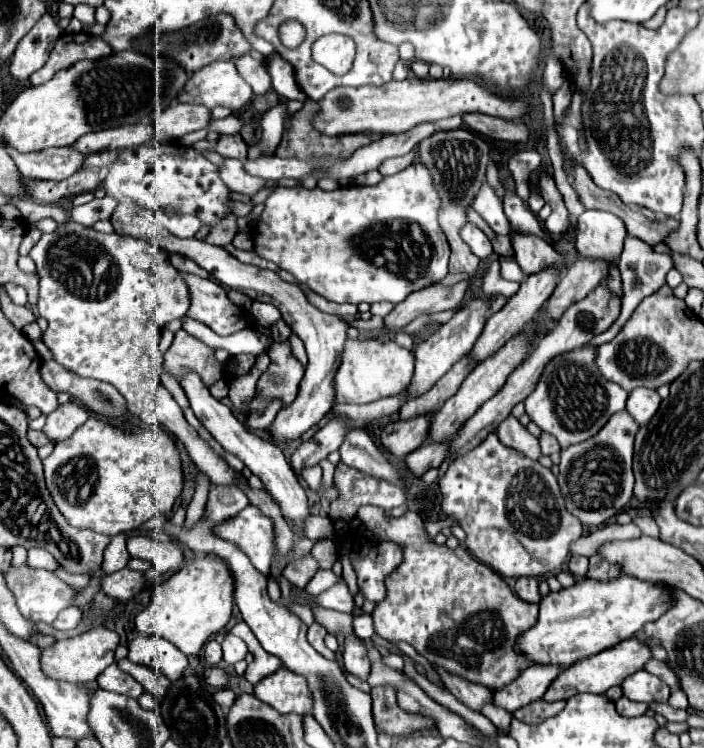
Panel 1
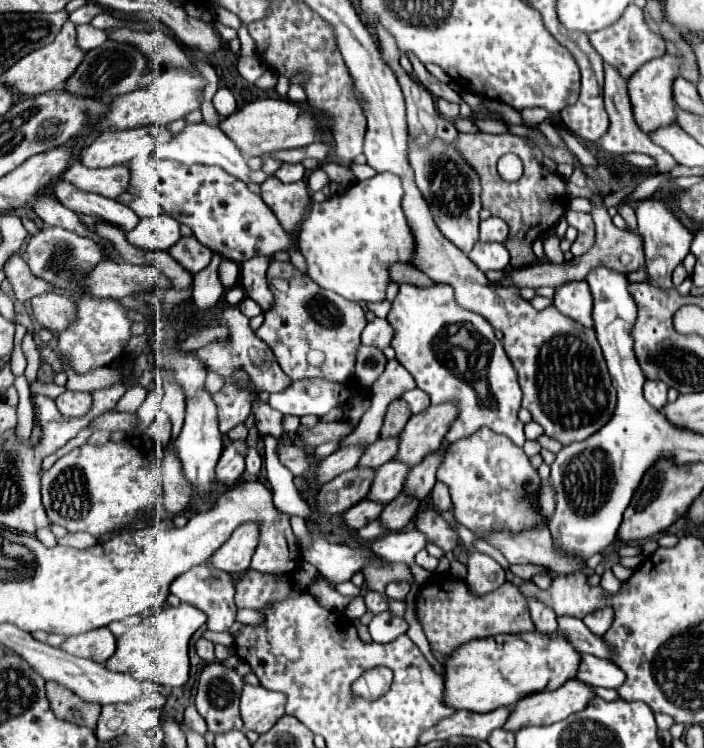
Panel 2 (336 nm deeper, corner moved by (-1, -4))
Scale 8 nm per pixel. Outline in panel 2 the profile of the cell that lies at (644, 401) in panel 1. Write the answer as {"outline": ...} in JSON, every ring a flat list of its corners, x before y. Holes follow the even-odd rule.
{"outline":[[646,381,644,383,644,397,654,409,662,409,666,405,666,385,658,381]]}

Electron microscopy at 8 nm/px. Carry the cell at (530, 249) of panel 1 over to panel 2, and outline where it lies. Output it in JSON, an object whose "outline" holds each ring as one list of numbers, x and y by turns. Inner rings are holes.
{"outline":[[568,281,560,287,554,289,554,307,582,323,584,327,592,327,592,319,590,319,590,289,588,289,588,283,586,281]]}

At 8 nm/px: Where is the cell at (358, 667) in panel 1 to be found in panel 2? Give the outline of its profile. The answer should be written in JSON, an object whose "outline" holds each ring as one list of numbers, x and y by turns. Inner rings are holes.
{"outline":[[372,591,364,595,364,603,366,603,366,611,372,613,372,615,382,613,382,611,386,611,386,607,388,607,388,605,386,605,386,599,384,599,382,595,374,595]]}

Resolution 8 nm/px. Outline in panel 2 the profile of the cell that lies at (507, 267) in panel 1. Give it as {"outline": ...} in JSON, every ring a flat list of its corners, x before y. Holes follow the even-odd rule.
{"outline":[[450,285,400,287,388,321,394,329,390,345,396,351,396,359,414,377,416,387,426,391,432,403,458,399,460,415,446,433,444,443,454,443,488,427,506,435,514,445,524,445,524,423,518,421,522,391,516,371,502,341,496,339,494,327,482,315,460,307]]}

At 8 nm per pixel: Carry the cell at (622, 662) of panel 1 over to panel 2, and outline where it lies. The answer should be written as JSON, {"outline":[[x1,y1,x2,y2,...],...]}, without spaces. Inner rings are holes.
{"outline":[[570,679,562,687,544,693,532,693,518,701,506,721,504,729,518,731,526,725,550,725,566,719,572,713,582,711,596,697,592,685]]}

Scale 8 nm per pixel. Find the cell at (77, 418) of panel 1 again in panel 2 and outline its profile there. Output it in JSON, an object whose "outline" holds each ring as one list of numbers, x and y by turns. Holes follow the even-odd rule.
{"outline":[[64,391,60,397,56,397,56,407,66,417,82,417,92,411,92,395]]}

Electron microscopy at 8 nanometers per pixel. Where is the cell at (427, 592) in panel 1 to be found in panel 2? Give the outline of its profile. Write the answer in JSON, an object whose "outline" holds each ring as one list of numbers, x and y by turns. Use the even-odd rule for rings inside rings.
{"outline":[[434,573,420,585,420,593,416,597,416,619,420,621,432,651,442,655,452,655,458,647,474,639,486,639,500,633,534,631,526,597,516,585,504,583,486,595,474,595,466,581,452,573]]}

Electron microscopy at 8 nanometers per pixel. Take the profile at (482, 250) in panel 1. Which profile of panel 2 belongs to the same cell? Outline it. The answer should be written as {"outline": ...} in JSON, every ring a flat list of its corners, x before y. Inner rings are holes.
{"outline":[[478,241,474,249,468,253,468,257,482,269,498,269,504,271,510,263,510,253,504,243,492,243,492,241]]}

